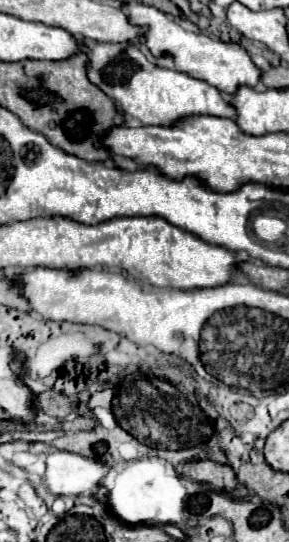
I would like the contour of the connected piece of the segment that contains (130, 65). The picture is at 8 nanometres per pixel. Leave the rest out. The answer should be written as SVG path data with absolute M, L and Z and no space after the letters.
M95 42L87 52L87 78L91 84L99 86L115 106L139 120L141 124L173 124L185 116L219 116L219 118L235 118L235 108L203 80L191 78L189 74L175 72L171 68L163 68L151 62L139 48L137 42Z

